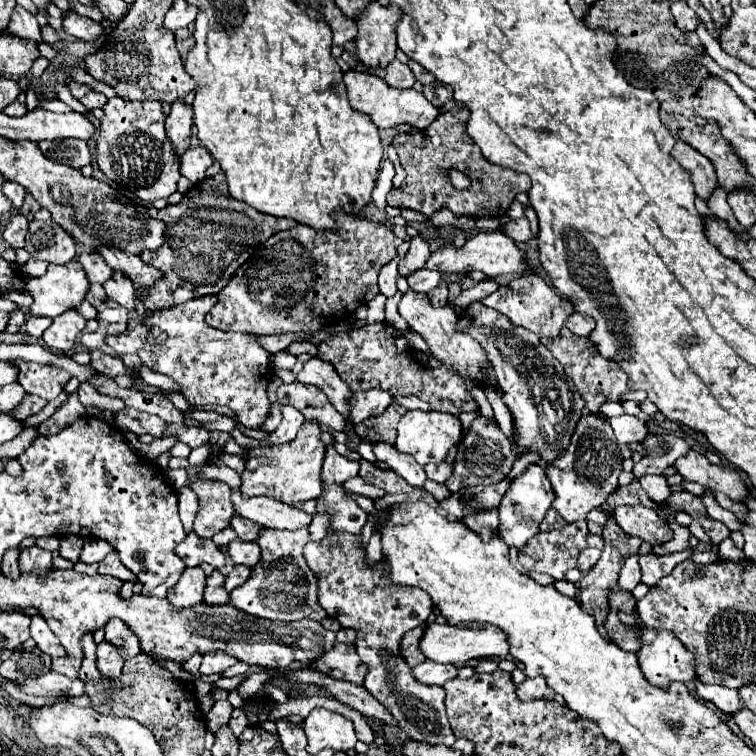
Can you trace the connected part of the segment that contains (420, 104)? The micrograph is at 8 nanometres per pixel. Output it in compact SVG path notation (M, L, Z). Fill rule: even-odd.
M349 70L345 72L345 86L347 86L347 96L349 96L349 104L351 108L365 112L371 116L371 120L377 124L377 128L395 128L401 124L409 124L415 130L423 130L427 128L443 110L433 106L423 92L417 90L399 90L399 88L391 88L383 78L369 74L369 72L357 72L357 70Z

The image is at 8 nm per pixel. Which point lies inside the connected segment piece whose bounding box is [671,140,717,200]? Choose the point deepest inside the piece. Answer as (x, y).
(702, 172)

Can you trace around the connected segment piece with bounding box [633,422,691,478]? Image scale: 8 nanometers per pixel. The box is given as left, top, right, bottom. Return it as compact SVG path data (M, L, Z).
M649 424L649 430L653 434L647 434L641 442L647 450L647 456L643 456L641 462L635 464L633 474L639 478L643 474L663 474L665 468L673 466L679 456L685 456L691 448L683 438L677 438L675 434L667 432L661 426Z

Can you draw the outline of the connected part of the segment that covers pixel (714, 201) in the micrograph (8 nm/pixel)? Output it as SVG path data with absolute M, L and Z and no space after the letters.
M719 186L715 188L715 192L711 194L711 200L707 200L707 206L709 206L709 210L711 210L715 216L723 218L735 234L743 234L743 232L745 232L745 228L739 226L739 222L735 220L733 212L731 212L731 208L729 208L729 204L727 204L727 192L723 192L723 188L719 188Z

